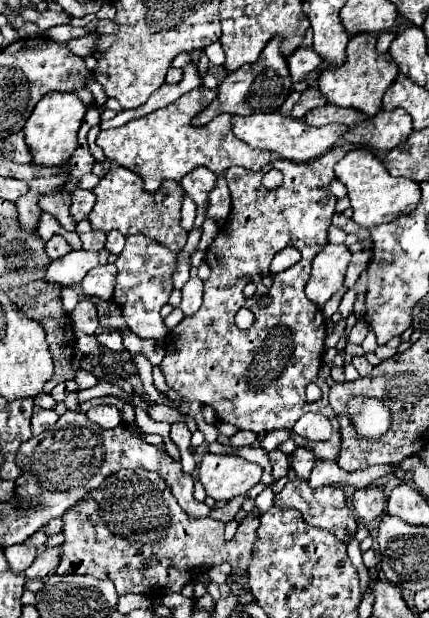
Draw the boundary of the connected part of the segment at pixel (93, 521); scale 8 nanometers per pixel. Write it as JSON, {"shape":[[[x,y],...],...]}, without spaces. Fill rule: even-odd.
{"shape":[[[119,470],[105,478],[105,482],[85,500],[73,506],[63,518],[63,552],[61,562],[55,568],[57,574],[91,574],[95,578],[111,578],[119,596],[125,594],[143,594],[147,598],[159,598],[171,592],[181,592],[181,588],[197,578],[197,574],[207,572],[213,566],[223,562],[231,564],[231,574],[247,574],[249,562],[255,554],[259,518],[247,514],[239,522],[235,540],[223,540],[223,522],[213,518],[189,518],[171,496],[164,480],[156,472],[149,470]],[[157,556],[159,564],[143,570],[141,564],[145,558]]]}

